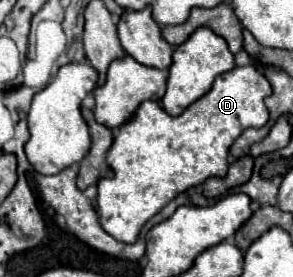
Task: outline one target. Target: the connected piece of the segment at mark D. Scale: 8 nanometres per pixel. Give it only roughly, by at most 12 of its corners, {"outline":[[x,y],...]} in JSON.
{"outline":[[246,65],[178,117],[142,101],[96,185],[102,229],[134,243],[176,195],[224,177],[268,121]]}

